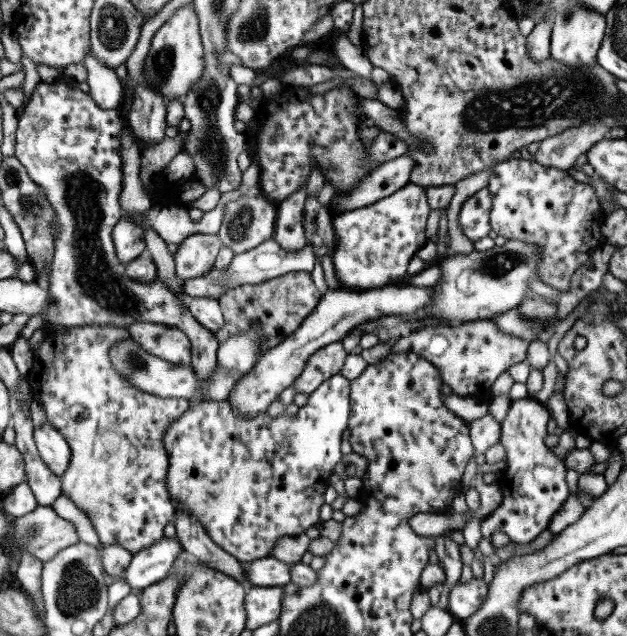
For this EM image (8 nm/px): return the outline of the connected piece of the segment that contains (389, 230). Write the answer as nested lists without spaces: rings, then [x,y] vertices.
[[[417,184],[403,185],[389,196],[343,214],[332,216],[332,230],[334,231],[335,245],[332,256],[332,266],[338,284],[343,284],[346,290],[358,292],[383,288],[393,284],[400,284],[406,277],[406,268],[409,260],[423,248],[428,241],[425,238],[425,220],[429,213],[425,189]]]

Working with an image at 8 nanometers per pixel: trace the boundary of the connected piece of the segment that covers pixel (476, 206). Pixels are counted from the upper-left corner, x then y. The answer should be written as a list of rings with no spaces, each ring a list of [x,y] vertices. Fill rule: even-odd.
[[[487,187],[471,194],[461,204],[457,222],[463,236],[471,243],[486,238],[489,231],[489,212],[491,210],[491,195]]]

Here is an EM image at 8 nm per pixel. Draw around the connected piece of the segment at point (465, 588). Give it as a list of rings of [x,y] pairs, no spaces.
[[[473,577],[471,580],[467,580],[465,584],[457,581],[456,584],[451,586],[447,594],[445,610],[460,620],[471,617],[485,600],[487,589],[488,586],[483,578]]]

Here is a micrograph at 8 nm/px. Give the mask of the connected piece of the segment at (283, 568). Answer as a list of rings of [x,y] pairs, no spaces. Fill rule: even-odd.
[[[271,556],[243,563],[246,581],[255,587],[283,587],[290,583],[290,564]]]

